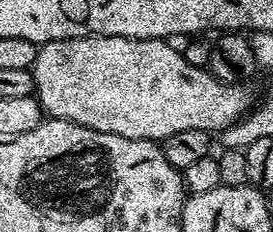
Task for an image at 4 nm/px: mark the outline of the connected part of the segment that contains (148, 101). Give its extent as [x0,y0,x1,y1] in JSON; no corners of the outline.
[32,37,254,143]

